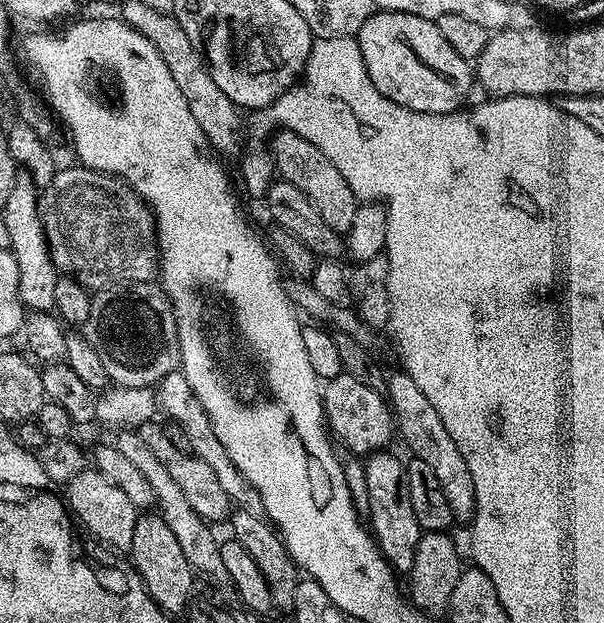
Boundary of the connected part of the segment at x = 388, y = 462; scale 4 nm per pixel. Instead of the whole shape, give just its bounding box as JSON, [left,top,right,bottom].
[365,449,424,573]

